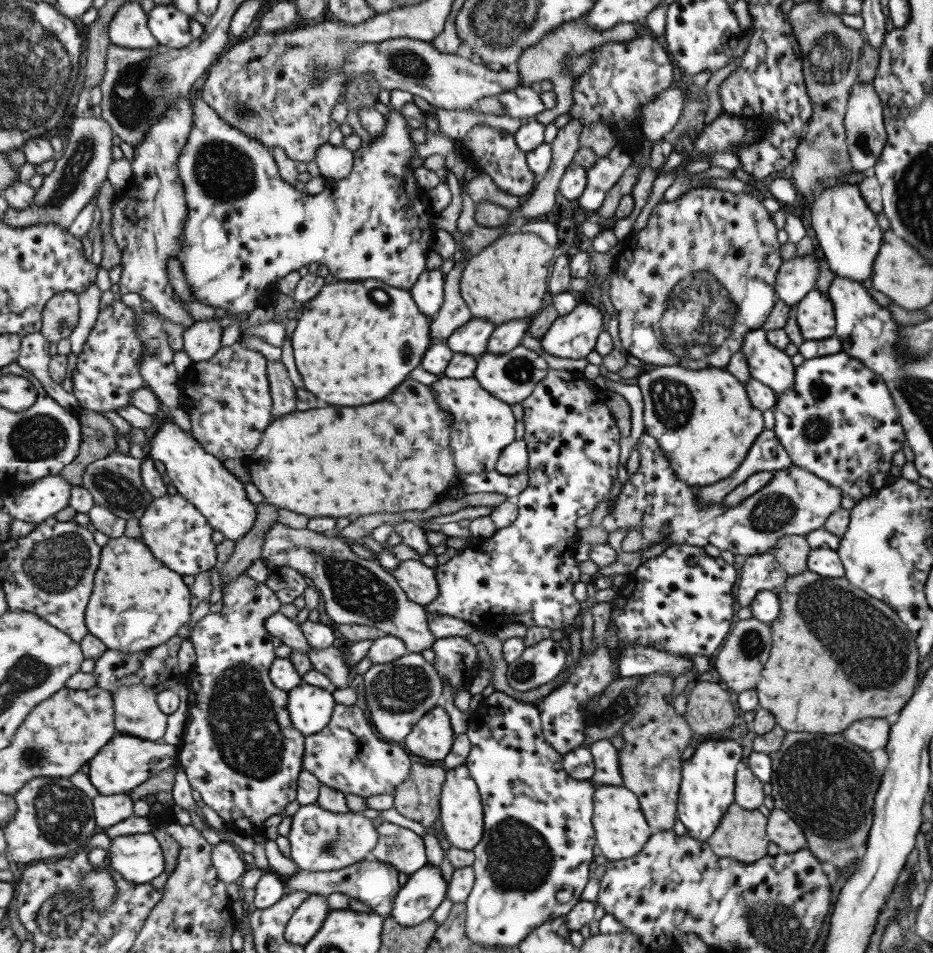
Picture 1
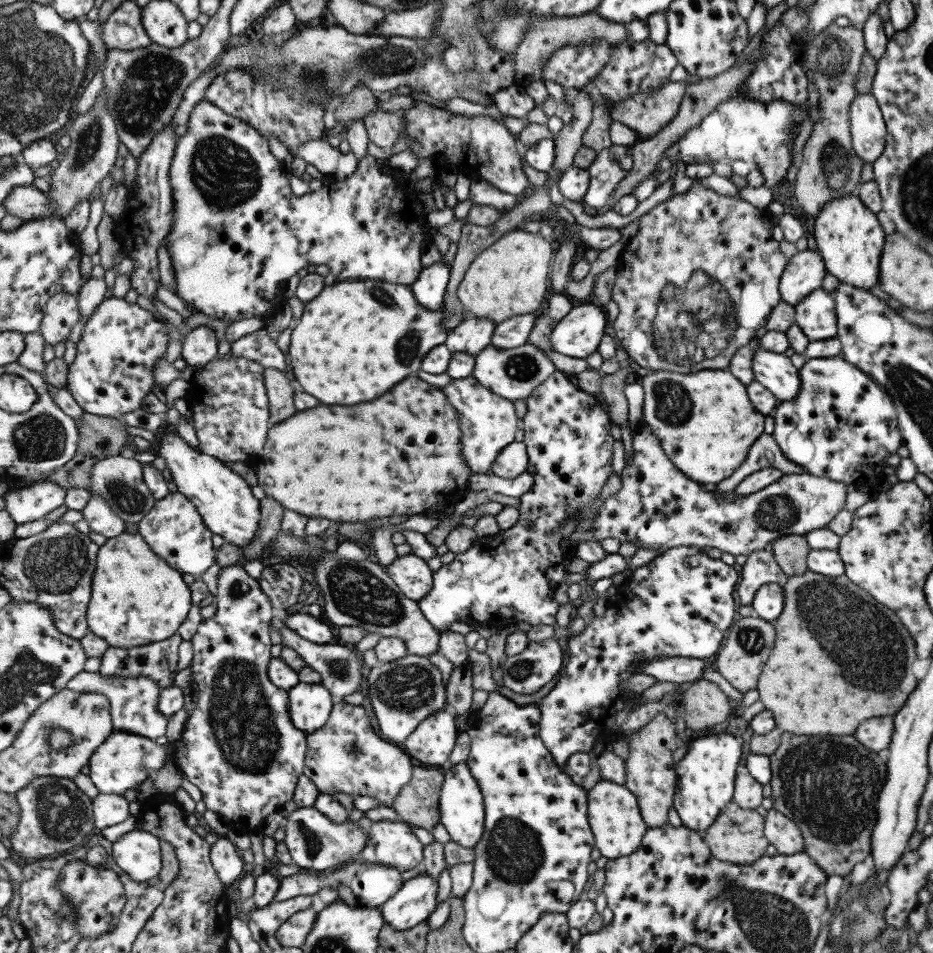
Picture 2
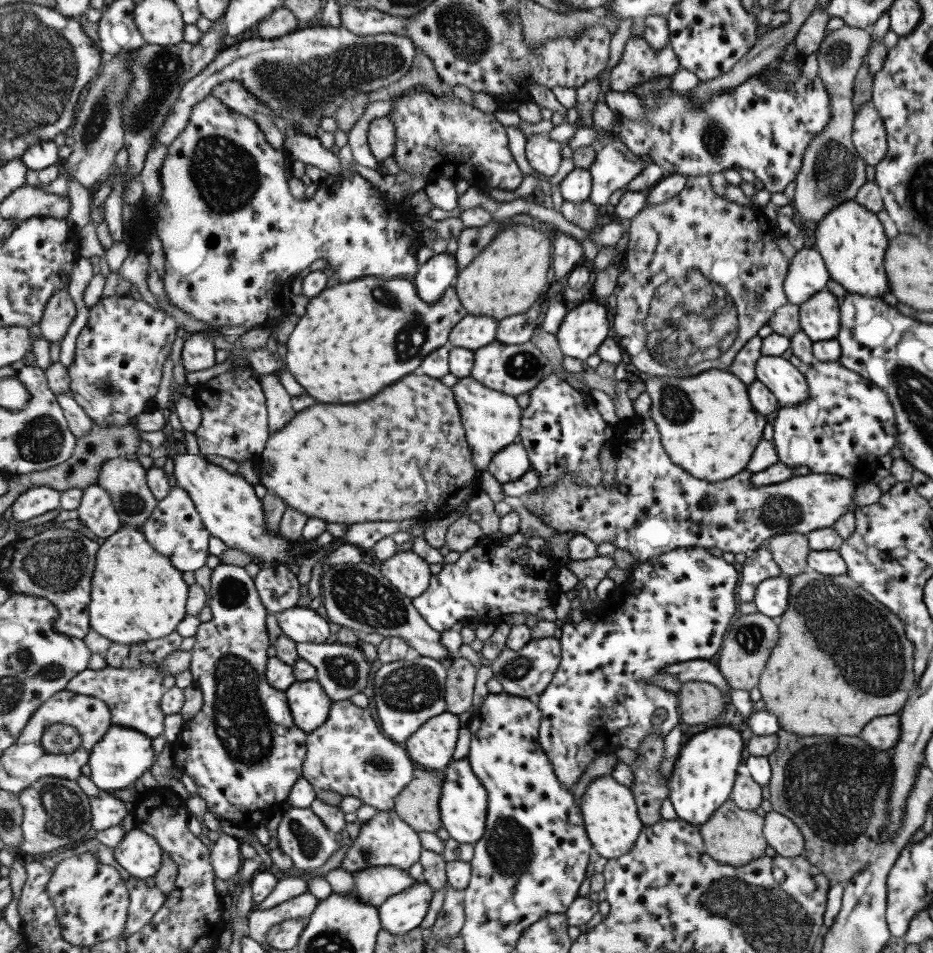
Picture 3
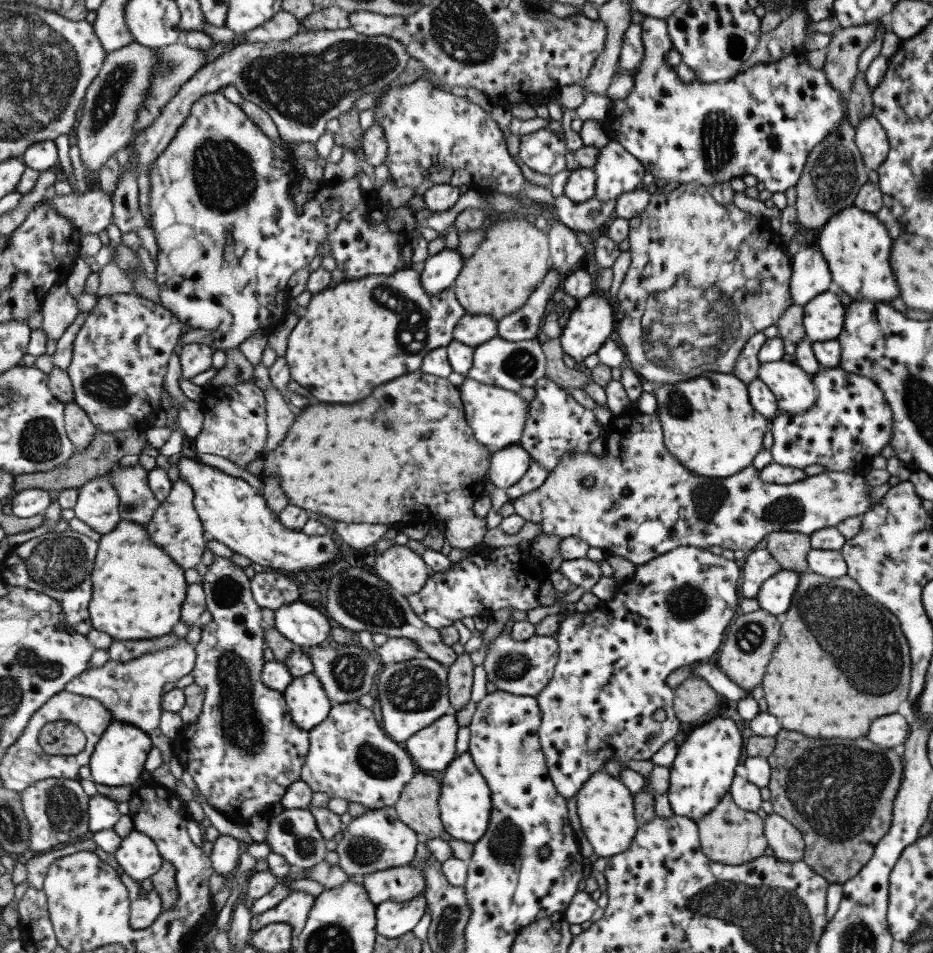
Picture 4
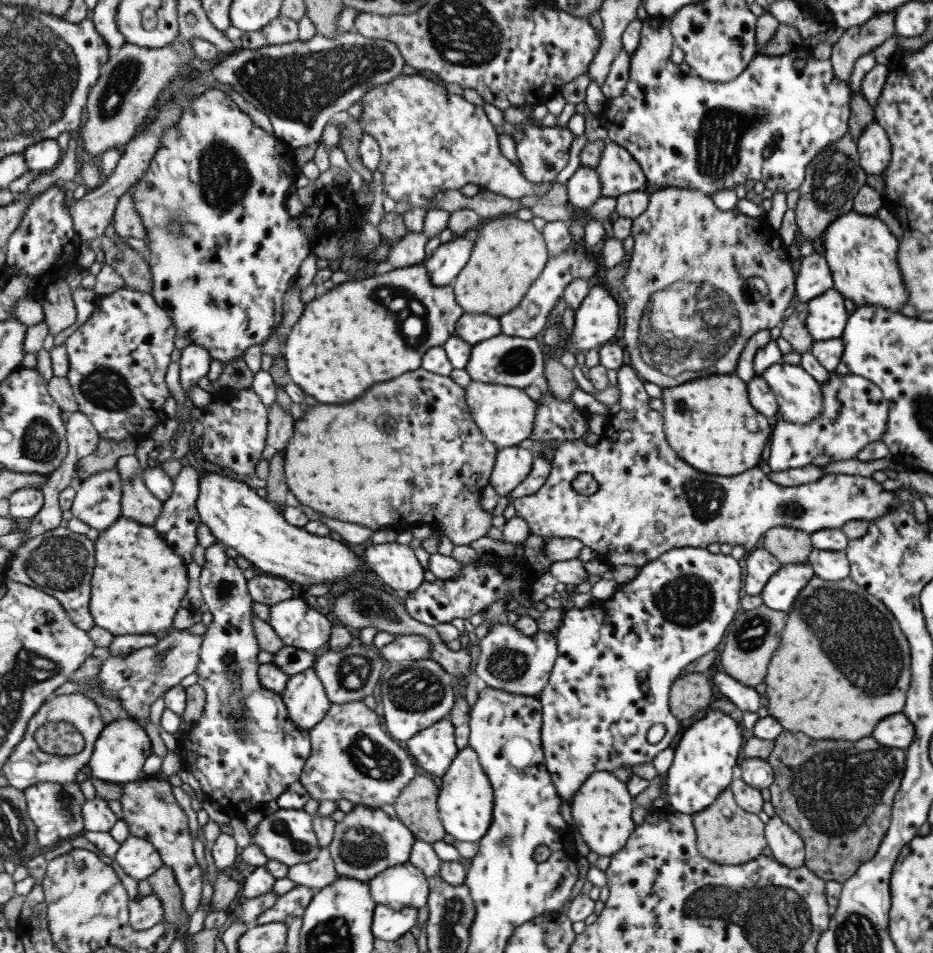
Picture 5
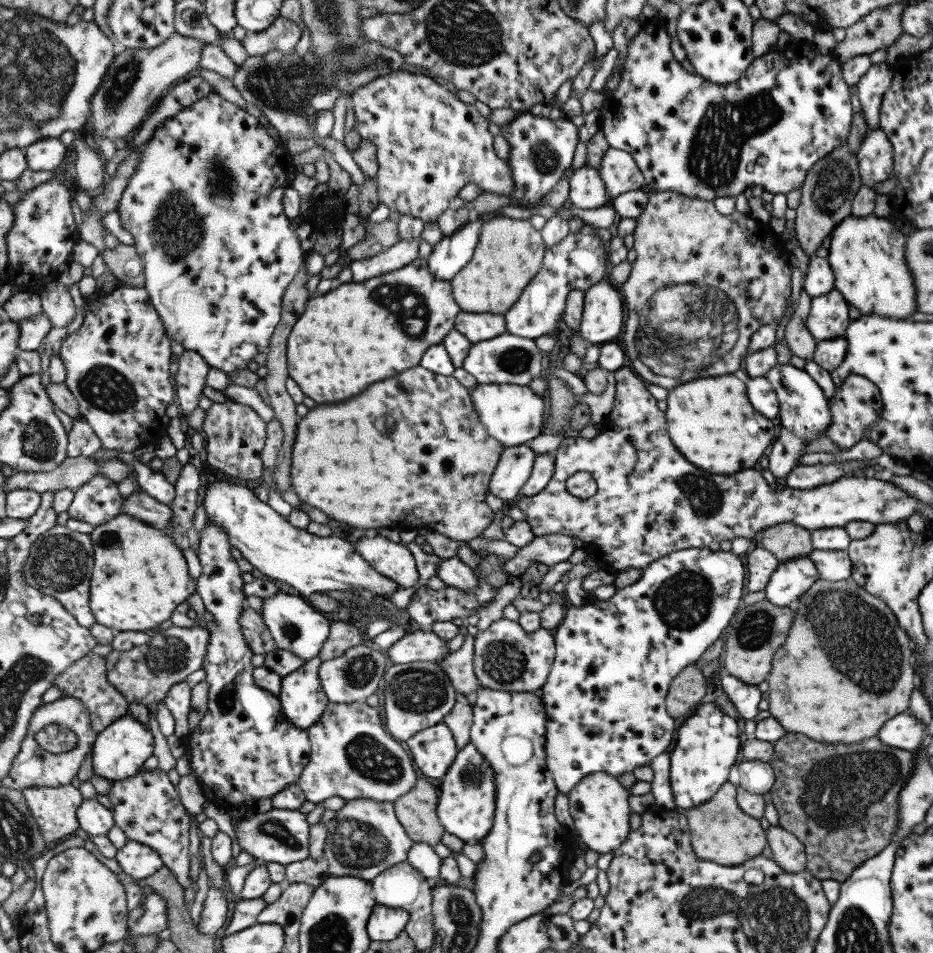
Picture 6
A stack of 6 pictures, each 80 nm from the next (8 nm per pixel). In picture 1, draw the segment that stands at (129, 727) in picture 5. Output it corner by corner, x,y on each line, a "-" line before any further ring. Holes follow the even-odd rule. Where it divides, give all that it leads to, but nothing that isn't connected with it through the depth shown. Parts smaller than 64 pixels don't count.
118,734
88,763
87,775
99,794
125,794
141,786
149,778
161,774
161,770
167,770
169,766
174,766
176,760
179,760
178,745
165,742
158,744
155,741
133,735

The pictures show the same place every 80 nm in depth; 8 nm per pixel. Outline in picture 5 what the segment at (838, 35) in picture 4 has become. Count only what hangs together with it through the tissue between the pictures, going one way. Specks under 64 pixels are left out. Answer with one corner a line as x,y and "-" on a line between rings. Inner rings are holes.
894,10
874,14
859,26
845,29
841,37
831,44
830,60
835,78
846,85
855,59
876,46
892,41
896,36
894,27

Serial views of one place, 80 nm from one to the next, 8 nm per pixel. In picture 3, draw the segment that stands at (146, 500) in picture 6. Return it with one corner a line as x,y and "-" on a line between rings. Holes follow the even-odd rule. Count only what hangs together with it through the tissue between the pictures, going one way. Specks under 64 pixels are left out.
120,457
107,461
99,473
98,483
108,490
116,512
125,526
140,528
151,518
157,508
159,500
148,485
147,470
138,460
126,460

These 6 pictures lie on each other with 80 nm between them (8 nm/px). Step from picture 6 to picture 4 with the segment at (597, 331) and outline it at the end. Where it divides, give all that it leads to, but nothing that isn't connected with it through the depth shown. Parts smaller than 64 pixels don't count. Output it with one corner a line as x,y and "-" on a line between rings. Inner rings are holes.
595,291
578,301
576,308
566,315
563,326
562,348
575,362
584,362
591,354
597,354
613,332
609,296

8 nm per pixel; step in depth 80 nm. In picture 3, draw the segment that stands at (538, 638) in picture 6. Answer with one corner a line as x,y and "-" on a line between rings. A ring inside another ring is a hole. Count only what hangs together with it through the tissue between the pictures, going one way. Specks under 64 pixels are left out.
554,637
531,639
527,646
519,650
513,650
506,646
503,652
495,660
492,660
490,666
493,677
502,685
503,692
533,698
535,695
539,696
552,684
557,669
560,668
562,653
560,639

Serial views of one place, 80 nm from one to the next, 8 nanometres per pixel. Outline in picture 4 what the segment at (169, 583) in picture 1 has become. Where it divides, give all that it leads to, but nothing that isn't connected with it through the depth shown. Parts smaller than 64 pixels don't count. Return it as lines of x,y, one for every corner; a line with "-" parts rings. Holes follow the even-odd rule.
122,519
115,530
102,535
98,542
97,566
92,574
93,606
90,606
94,628
120,641
159,638
173,633
175,626
181,622
188,597
185,568
152,539
144,525
127,519

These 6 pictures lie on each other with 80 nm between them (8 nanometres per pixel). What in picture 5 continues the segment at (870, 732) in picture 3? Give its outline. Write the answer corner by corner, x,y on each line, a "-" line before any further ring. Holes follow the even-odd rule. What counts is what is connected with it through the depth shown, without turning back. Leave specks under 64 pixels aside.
897,712
877,724
871,738
886,747
907,748
914,737
914,726
902,713

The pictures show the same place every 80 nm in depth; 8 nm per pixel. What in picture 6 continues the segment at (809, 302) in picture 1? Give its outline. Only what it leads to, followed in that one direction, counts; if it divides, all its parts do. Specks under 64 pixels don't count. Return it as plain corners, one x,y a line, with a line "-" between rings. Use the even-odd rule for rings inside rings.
834,288
813,297
804,322
809,335
817,342
843,337
850,323
847,308
845,299

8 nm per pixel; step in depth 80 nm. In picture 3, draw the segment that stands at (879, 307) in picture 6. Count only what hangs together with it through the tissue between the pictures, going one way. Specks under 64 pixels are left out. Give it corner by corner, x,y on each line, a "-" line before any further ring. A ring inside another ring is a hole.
853,199
842,202
816,223
814,240
814,248
823,259
829,278
843,286
846,292
878,298
888,292
883,266
888,238
875,214

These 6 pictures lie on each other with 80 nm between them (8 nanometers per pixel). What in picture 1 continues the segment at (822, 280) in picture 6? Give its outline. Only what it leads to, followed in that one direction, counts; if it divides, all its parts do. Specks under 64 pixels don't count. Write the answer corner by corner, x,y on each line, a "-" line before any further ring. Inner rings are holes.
796,255
782,261
774,280
778,299
793,308
810,290
815,289
819,270
817,261
813,255

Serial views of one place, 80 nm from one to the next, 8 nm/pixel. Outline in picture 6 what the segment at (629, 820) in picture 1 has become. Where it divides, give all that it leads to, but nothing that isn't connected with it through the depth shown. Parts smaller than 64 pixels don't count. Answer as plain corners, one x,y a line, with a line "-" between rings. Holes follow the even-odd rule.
593,773
584,778
569,794
569,811
583,845
598,854
619,849
629,835
627,789
609,773

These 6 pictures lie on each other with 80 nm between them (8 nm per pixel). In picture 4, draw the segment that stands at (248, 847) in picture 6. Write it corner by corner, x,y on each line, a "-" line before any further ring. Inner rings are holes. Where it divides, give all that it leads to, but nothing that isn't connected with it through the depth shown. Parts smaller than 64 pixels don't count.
284,809
282,813
269,817
269,836
266,844
269,845
271,853
277,853
286,858
286,861
298,866
300,869
313,868
322,860
327,858
327,839
321,828
317,825
316,816
311,809

